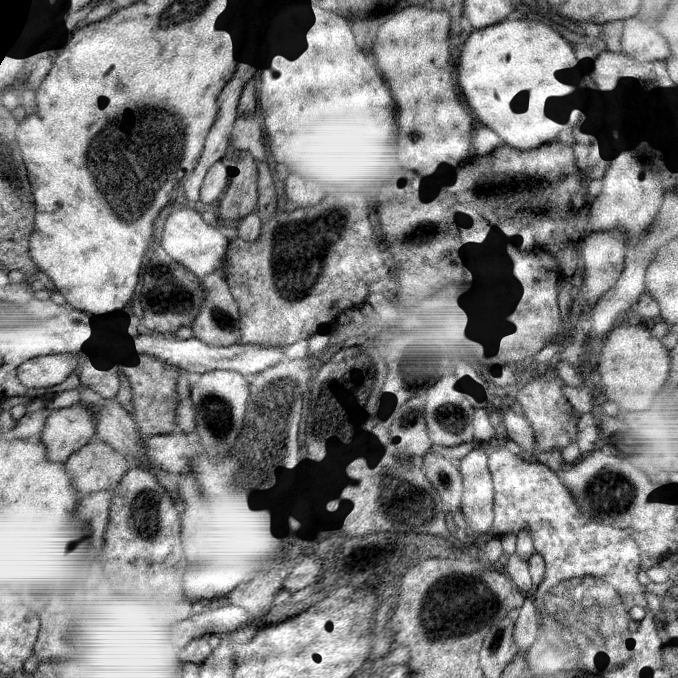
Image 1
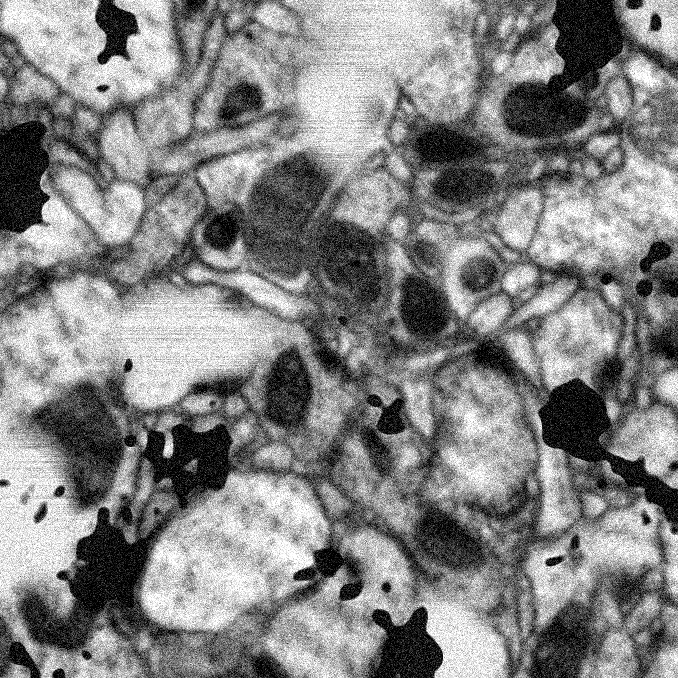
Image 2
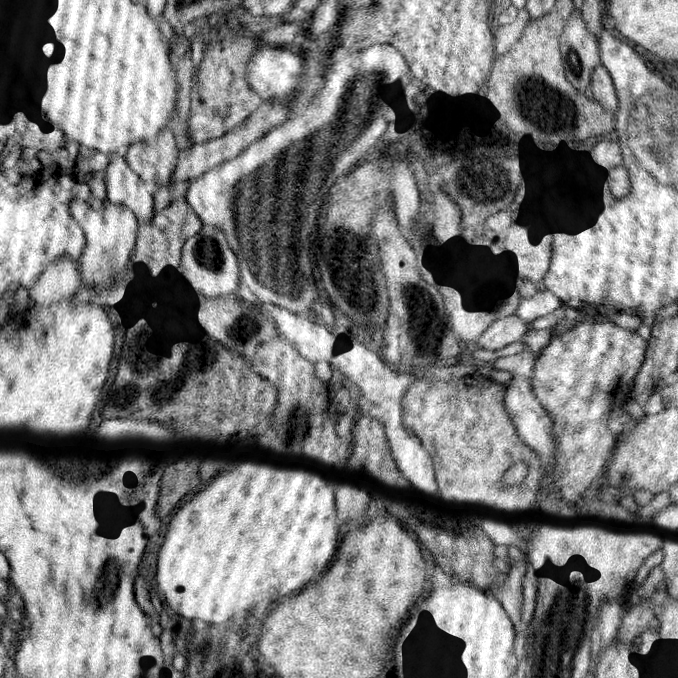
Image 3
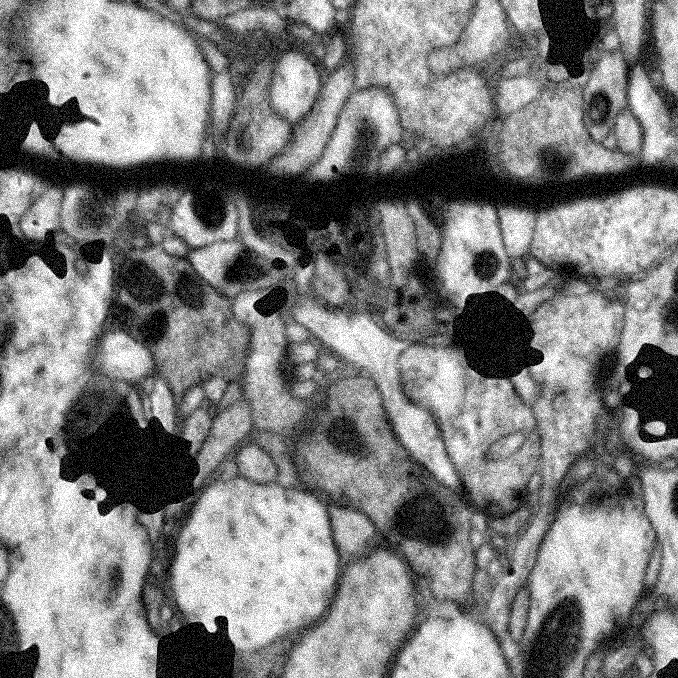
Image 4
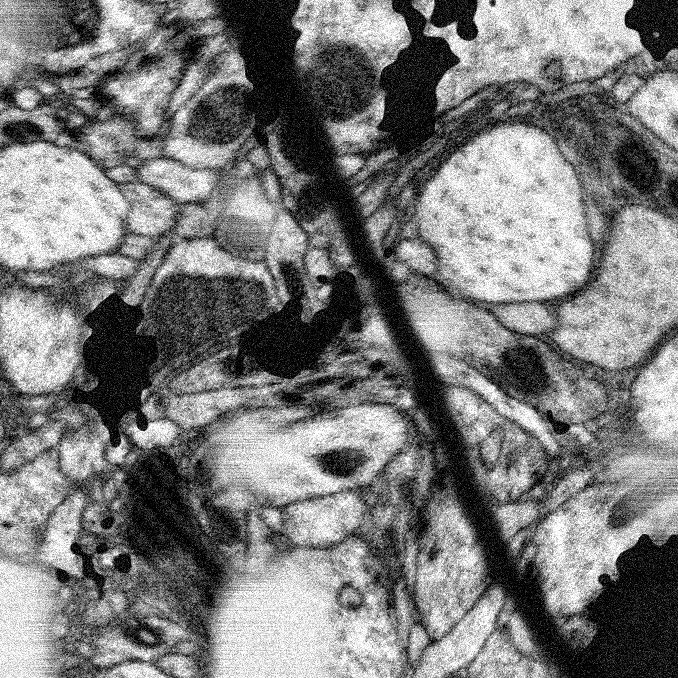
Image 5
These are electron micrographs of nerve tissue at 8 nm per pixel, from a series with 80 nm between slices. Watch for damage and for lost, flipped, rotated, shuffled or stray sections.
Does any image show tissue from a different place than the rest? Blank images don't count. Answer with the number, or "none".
none

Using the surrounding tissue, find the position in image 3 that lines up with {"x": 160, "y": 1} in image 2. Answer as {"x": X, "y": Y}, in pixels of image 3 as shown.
{"x": 144, "y": 33}

